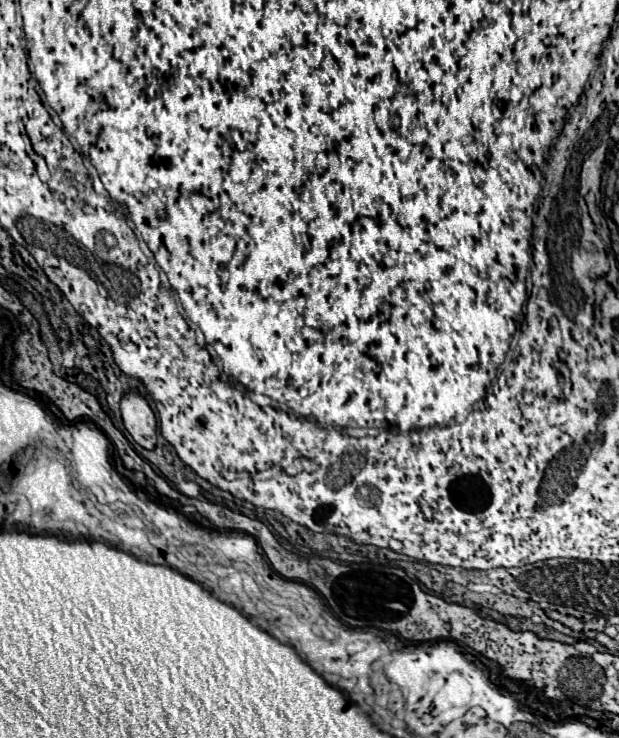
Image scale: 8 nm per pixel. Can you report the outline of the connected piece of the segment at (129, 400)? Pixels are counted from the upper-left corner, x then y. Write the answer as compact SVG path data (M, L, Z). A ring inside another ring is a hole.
M128 394L122 398L120 412L122 412L124 428L132 436L132 440L146 450L154 450L156 418L154 418L154 412L150 410L148 402L138 394Z

